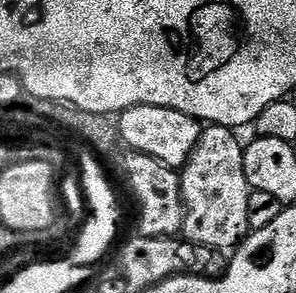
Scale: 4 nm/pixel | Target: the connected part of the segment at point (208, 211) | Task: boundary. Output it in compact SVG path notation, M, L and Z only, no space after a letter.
M206 125L199 136L199 144L195 144L195 152L191 152L187 164L181 167L179 171L181 175L181 195L183 196L183 204L185 205L185 219L183 220L183 228L181 229L184 241L193 242L196 246L206 246L207 248L215 248L216 250L229 252L245 241L246 238L241 235L241 230L245 231L247 234L250 233L249 226L241 226L241 206L245 206L245 187L249 185L249 181L247 180L247 172L243 168L245 146L243 142L237 139L237 134L238 131L236 129L228 126Z

